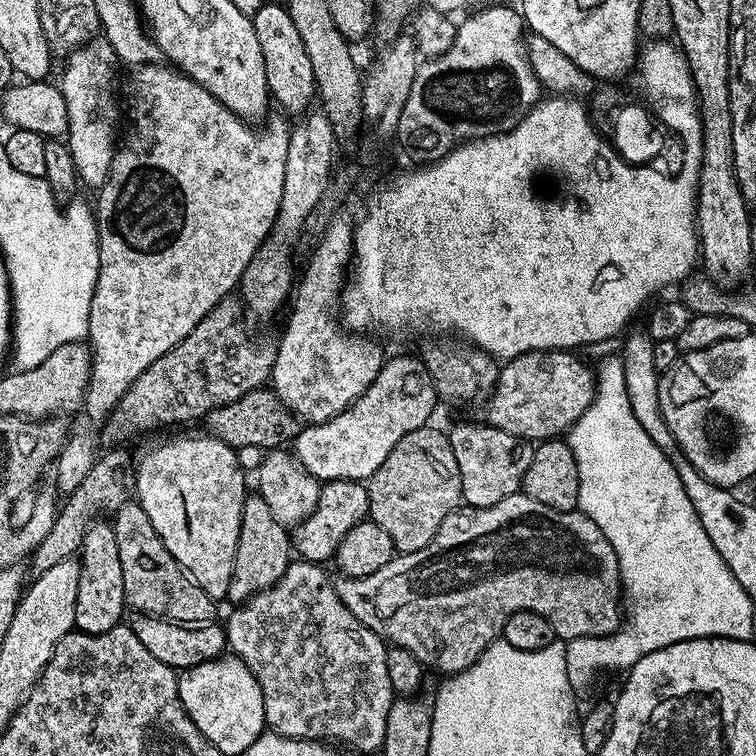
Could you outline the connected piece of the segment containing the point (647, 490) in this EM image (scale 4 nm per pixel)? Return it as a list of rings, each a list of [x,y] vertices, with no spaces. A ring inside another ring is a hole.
[[[614,354],[614,356],[606,357],[601,362],[600,369],[598,367],[595,369],[594,375],[596,378],[596,396],[592,399],[592,405],[582,414],[582,418],[578,418],[578,422],[567,433],[566,439],[568,445],[572,447],[574,462],[578,462],[579,511],[590,517],[598,526],[598,530],[602,530],[602,534],[606,534],[606,538],[618,558],[622,604],[626,609],[626,622],[621,623],[620,627],[615,632],[610,633],[609,636],[583,636],[565,643],[566,678],[570,678],[572,691],[577,694],[583,694],[591,686],[596,672],[621,671],[620,673],[623,673],[625,670],[632,668],[634,662],[638,662],[638,658],[646,658],[646,654],[654,654],[654,650],[662,650],[666,646],[674,646],[674,642],[686,642],[694,638],[706,638],[707,636],[721,636],[722,638],[746,641],[753,639],[752,608],[754,608],[754,601],[748,597],[746,590],[738,582],[738,578],[734,578],[734,574],[726,566],[722,554],[718,554],[714,542],[710,542],[710,534],[706,534],[706,530],[702,530],[702,522],[698,518],[690,498],[686,498],[686,490],[678,478],[676,468],[672,465],[670,457],[652,441],[650,434],[646,434],[646,430],[642,430],[642,426],[638,426],[638,418],[634,418],[634,414],[630,410],[630,402],[626,398],[626,378],[622,370],[620,356]]]

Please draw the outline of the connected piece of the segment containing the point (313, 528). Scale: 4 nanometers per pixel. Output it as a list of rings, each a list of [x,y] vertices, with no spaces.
[[[330,480],[321,487],[320,501],[302,523],[296,525],[290,544],[297,557],[323,565],[335,557],[342,538],[368,516],[368,490],[359,480]]]

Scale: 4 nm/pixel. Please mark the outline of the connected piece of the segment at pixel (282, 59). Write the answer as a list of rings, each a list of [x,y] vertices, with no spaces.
[[[264,2],[261,9],[252,16],[254,34],[258,34],[258,46],[262,46],[262,62],[266,66],[266,82],[268,91],[288,112],[304,114],[313,107],[312,98],[317,95],[314,66],[310,66],[310,54],[306,54],[306,46],[302,46],[302,37],[294,26],[294,18],[290,18],[287,7],[283,3],[270,4]]]

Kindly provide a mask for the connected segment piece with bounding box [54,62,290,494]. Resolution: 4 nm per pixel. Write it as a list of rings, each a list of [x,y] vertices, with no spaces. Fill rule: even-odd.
[[[163,63],[146,64],[141,67],[137,67],[132,73],[133,76],[128,80],[128,116],[132,121],[128,124],[128,133],[123,133],[122,139],[119,141],[116,149],[115,156],[112,157],[112,166],[108,169],[108,176],[104,180],[104,183],[99,185],[98,192],[100,197],[96,200],[96,213],[94,213],[94,219],[96,222],[96,237],[100,239],[100,268],[96,271],[96,285],[92,291],[92,301],[90,302],[90,318],[88,319],[88,335],[86,337],[87,343],[90,345],[90,351],[92,353],[92,369],[88,375],[88,386],[84,390],[82,397],[82,409],[84,408],[84,416],[92,424],[87,424],[86,421],[80,420],[75,425],[71,425],[70,431],[64,441],[64,447],[60,450],[60,455],[56,457],[54,461],[54,469],[56,468],[56,481],[54,481],[54,487],[57,493],[67,494],[73,492],[76,487],[82,483],[82,478],[86,478],[86,474],[90,474],[90,470],[95,466],[98,459],[98,451],[96,452],[96,446],[100,443],[101,437],[101,425],[104,421],[112,415],[113,409],[116,408],[116,403],[122,398],[122,394],[126,394],[126,390],[130,390],[130,386],[140,377],[142,370],[146,370],[154,362],[158,362],[158,358],[162,358],[162,354],[169,352],[174,346],[178,346],[178,342],[182,342],[186,338],[186,334],[190,334],[194,330],[194,326],[198,326],[198,322],[202,322],[210,314],[210,310],[214,310],[214,306],[217,302],[224,299],[241,283],[241,276],[247,268],[247,264],[254,258],[254,254],[260,248],[260,245],[264,241],[269,239],[269,233],[272,232],[276,223],[276,216],[279,214],[279,206],[282,202],[283,184],[286,182],[286,166],[287,166],[287,150],[288,139],[290,133],[290,124],[287,124],[284,120],[272,120],[265,128],[256,128],[260,126],[253,126],[249,121],[242,120],[236,116],[231,110],[223,104],[218,98],[214,98],[208,91],[203,88],[198,82],[194,82],[189,76],[184,75],[183,72],[177,70],[175,67],[167,66],[163,68]]]

